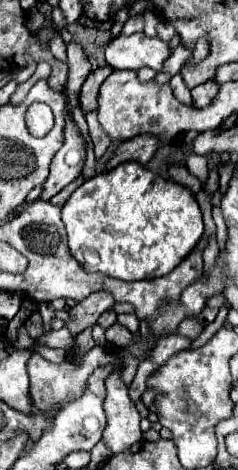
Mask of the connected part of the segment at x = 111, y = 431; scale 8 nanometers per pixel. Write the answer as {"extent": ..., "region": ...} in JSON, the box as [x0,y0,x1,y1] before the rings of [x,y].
{"extent":[103,370,143,454],"region":[[[113,370],[107,380],[107,398],[105,398],[105,414],[107,426],[103,430],[103,444],[113,452],[119,454],[141,440],[143,432],[139,428],[139,412],[129,396],[129,386],[121,380],[121,370]]]}

